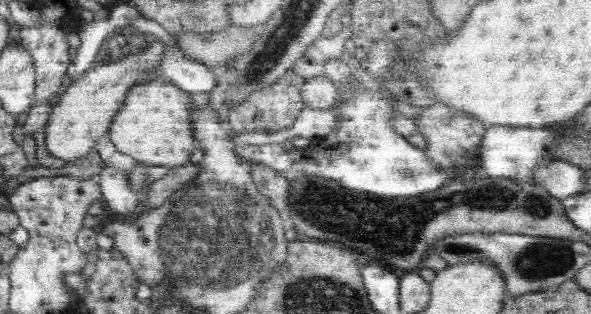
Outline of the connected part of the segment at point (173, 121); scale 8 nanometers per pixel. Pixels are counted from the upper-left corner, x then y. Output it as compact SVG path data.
M158 78L140 82L139 86L134 86L134 89L126 94L124 105L114 116L108 128L109 140L117 151L149 166L173 168L185 165L198 146L190 122L195 98L195 94Z

